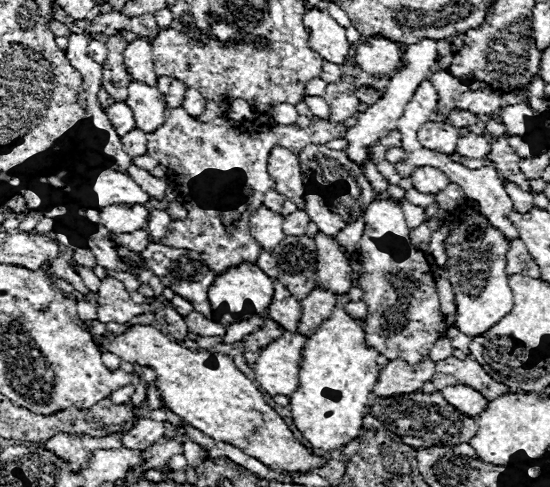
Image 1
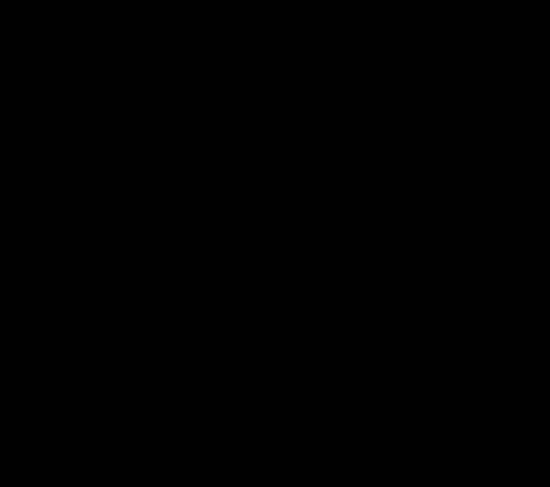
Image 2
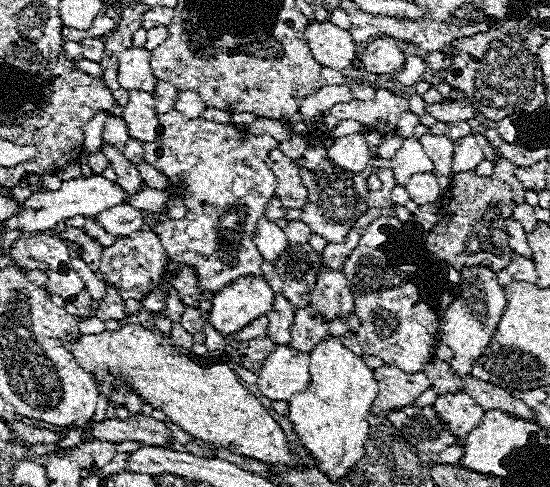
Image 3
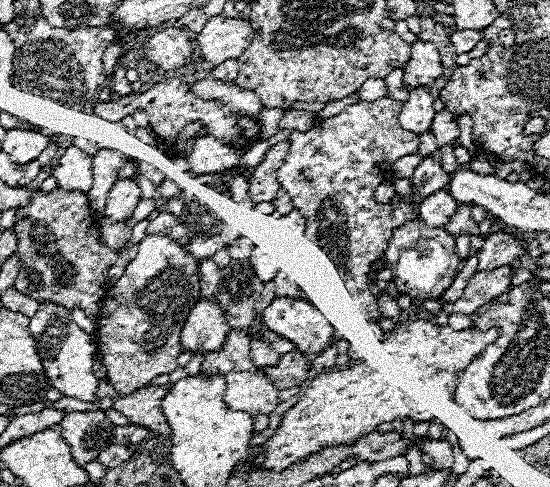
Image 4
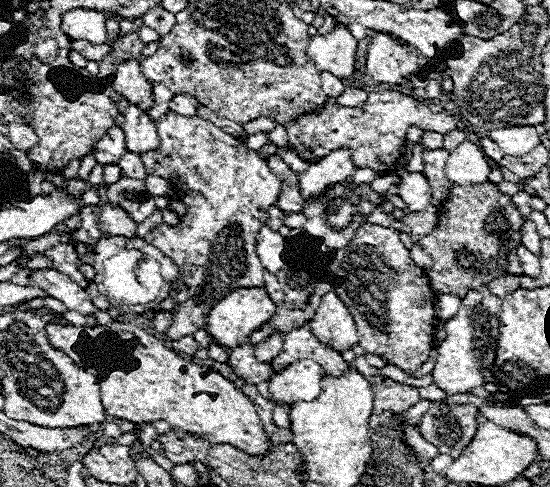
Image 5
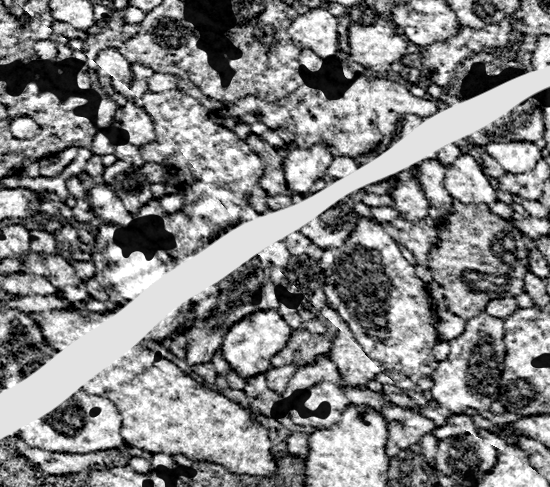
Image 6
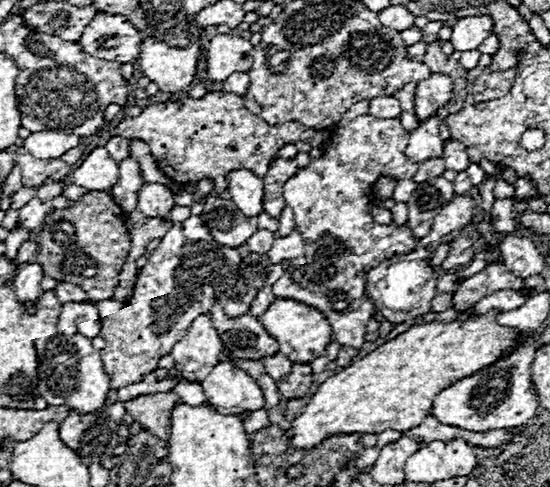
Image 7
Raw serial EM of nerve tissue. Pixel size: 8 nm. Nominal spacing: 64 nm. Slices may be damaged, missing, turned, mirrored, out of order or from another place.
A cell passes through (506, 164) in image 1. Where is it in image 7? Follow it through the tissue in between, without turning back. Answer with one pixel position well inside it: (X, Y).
(85, 245)

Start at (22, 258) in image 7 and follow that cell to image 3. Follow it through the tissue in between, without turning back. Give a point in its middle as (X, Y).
(524, 214)

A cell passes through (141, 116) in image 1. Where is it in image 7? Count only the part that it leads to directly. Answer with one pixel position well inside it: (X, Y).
(424, 143)

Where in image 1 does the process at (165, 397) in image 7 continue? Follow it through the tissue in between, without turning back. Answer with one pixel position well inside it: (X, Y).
(397, 379)

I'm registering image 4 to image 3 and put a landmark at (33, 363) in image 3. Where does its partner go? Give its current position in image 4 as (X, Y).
(518, 360)

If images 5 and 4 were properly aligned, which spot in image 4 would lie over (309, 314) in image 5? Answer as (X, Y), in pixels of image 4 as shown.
(227, 332)

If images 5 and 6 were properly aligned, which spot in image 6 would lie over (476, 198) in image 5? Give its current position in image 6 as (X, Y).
(480, 214)

